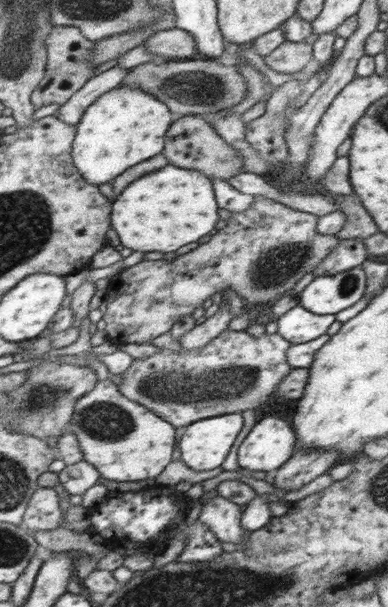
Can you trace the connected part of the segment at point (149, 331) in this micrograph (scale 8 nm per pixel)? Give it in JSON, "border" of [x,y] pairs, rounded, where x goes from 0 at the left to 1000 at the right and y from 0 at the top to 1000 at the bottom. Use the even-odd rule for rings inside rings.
{"border":[[[657,323],[652,333],[637,344],[613,349],[595,348],[593,357],[575,366],[575,374],[564,377],[570,382],[554,386],[549,395],[528,399],[528,402],[513,405],[508,412],[497,412],[497,415],[487,415],[487,418],[477,418],[477,422],[459,422],[456,425],[438,428],[363,428],[351,437],[317,445],[309,451],[296,451],[281,465],[268,491],[276,511],[265,517],[265,527],[271,530],[268,537],[276,558],[304,568],[338,567],[340,563],[348,567],[379,567],[394,563],[399,557],[410,557],[410,554],[420,554],[420,550],[438,547],[461,526],[492,521],[508,507],[523,504],[523,498],[528,498],[534,491],[554,488],[559,481],[572,481],[580,474],[590,474],[595,481],[606,481],[606,484],[626,494],[631,502],[642,499],[683,501],[688,498],[704,498],[704,493],[714,493],[742,479],[750,481],[755,471],[760,471],[760,465],[765,465],[776,455],[786,455],[786,451],[796,451],[796,448],[804,450],[809,442],[835,428],[835,422],[843,422],[848,415],[858,414],[861,409],[871,405],[871,399],[876,399],[863,387],[838,387],[820,382],[820,361],[822,357],[812,356],[807,351],[771,349],[765,344],[753,344],[732,336],[704,331],[696,325]]]}

